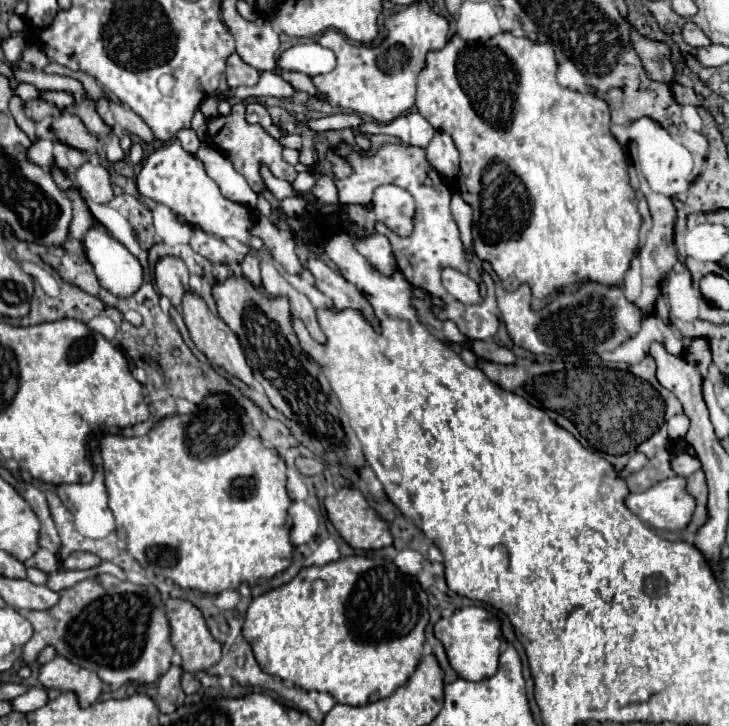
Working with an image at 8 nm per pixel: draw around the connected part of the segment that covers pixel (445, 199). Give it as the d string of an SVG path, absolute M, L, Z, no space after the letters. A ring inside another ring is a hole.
M386 144L374 156L352 154L350 166L354 174L350 174L348 188L340 188L340 204L368 204L368 196L382 186L382 184L396 184L406 188L416 200L416 214L414 214L414 230L410 236L398 236L386 226L376 224L376 232L384 234L396 256L396 264L404 278L414 286L432 296L442 298L444 302L450 300L450 294L442 286L442 270L454 268L462 274L468 272L468 262L464 256L464 246L458 234L458 226L450 214L450 188L442 180L442 176L430 166L426 160L426 150L418 146L404 146L404 144ZM350 194L350 196L344 196Z

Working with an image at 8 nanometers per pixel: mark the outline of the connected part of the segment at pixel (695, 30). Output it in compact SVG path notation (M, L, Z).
M688 22L688 24L682 28L682 36L684 36L684 40L686 40L690 46L694 46L694 48L710 46L710 44L712 44L710 38L708 38L694 22Z

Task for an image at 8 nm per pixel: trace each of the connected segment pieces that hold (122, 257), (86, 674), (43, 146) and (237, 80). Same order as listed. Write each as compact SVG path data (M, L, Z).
M90 228L82 242L102 288L118 298L132 296L140 288L142 266L124 244L102 228Z
M60 654L54 656L50 662L42 664L40 682L44 688L76 692L82 708L94 704L100 698L104 686L96 672L82 668Z
M36 140L32 144L32 148L28 150L28 158L36 164L40 164L42 168L48 168L54 162L52 156L52 148L54 148L54 140Z
M236 52L226 60L226 82L234 90L238 86L254 86L260 78L260 72L246 64Z

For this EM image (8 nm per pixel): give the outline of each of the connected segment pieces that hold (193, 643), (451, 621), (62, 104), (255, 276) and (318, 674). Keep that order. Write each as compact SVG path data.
M184 598L166 600L166 612L168 612L170 628L172 628L172 646L182 656L182 670L198 672L198 670L208 670L210 666L214 666L222 656L222 646L212 638L202 612L190 600L184 600Z
M468 606L456 610L450 618L442 618L434 626L436 638L444 644L452 668L464 680L486 680L492 678L498 670L500 646L502 646L502 626L500 620L482 606Z
M50 92L50 104L60 110L66 110L68 106L74 104L74 98L68 92Z
M250 248L250 252L246 254L246 258L242 260L242 272L248 280L252 280L252 284L260 286L260 268L258 268L258 258L256 258L256 252Z
M346 556L340 558L336 562L330 562L326 566L310 566L310 568L302 568L298 572L298 576L294 580L290 580L288 584L282 584L278 588L272 588L270 592L256 596L246 612L246 620L242 626L242 634L244 638L250 642L254 656L260 664L260 668L264 668L264 672L272 674L272 676L280 676L282 680L290 680L298 686L302 686L304 690L318 690L318 692L328 692L336 698L336 702L342 704L350 704L350 706L362 706L368 702L376 702L382 700L386 696L390 696L396 688L400 688L410 674L414 672L414 668L418 666L420 658L422 658L422 648L424 648L424 630L426 624L430 620L428 614L428 594L422 590L422 586L418 584L418 580L414 576L408 576L404 572L400 572L390 560L382 560L382 558L368 558L368 556Z

